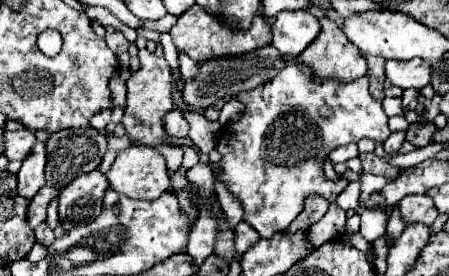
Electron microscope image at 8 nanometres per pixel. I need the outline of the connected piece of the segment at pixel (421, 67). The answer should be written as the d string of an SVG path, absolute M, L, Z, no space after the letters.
M423 59L405 61L387 61L385 65L387 79L403 89L423 89L431 81L431 67Z

